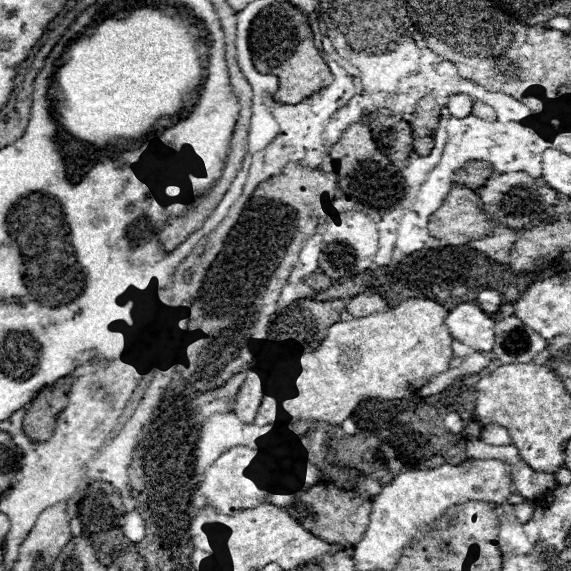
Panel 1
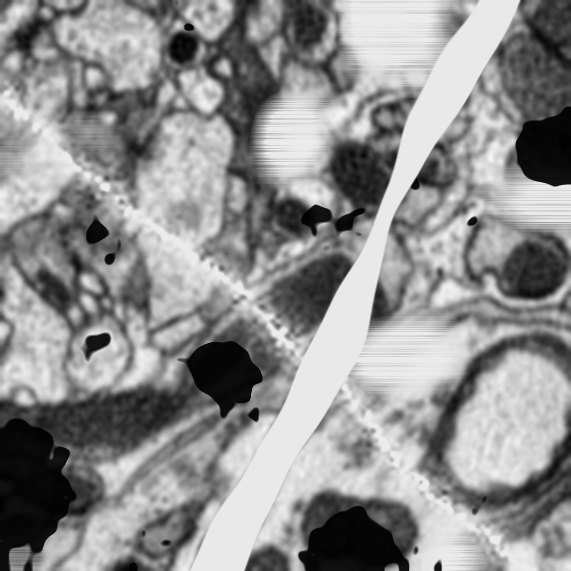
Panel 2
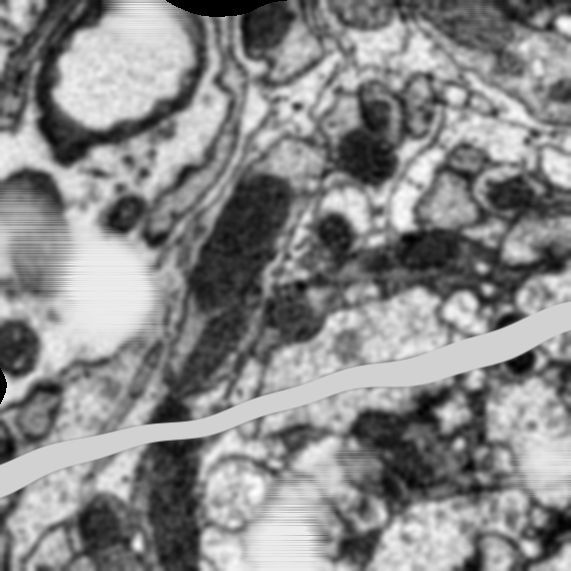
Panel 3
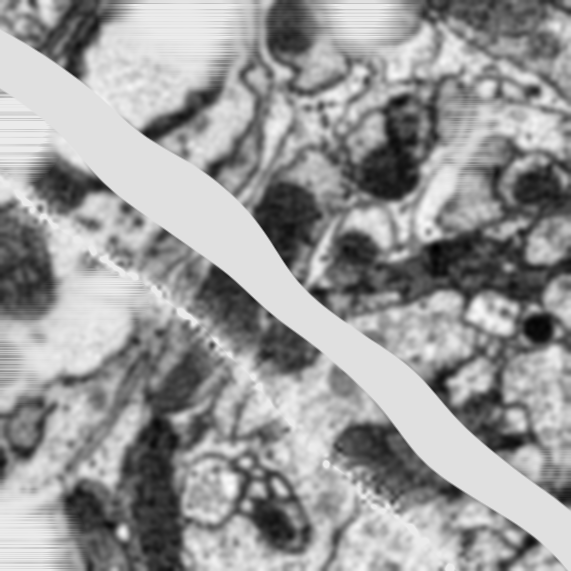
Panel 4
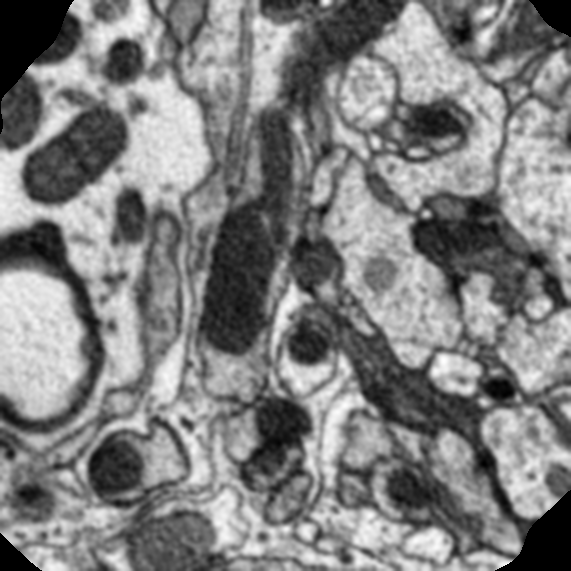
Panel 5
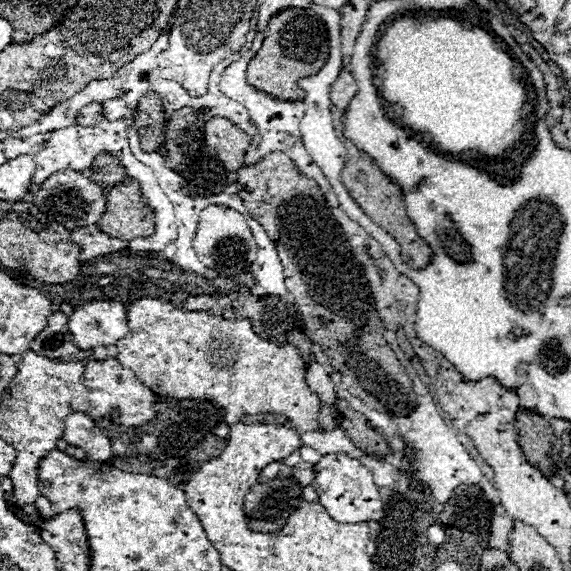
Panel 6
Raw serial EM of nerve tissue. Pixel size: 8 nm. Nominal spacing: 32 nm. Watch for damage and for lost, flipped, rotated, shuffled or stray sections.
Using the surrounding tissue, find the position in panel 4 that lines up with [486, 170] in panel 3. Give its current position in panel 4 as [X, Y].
[516, 161]

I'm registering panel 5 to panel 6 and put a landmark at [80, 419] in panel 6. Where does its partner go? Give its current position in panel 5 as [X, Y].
[529, 312]

